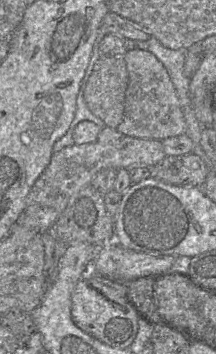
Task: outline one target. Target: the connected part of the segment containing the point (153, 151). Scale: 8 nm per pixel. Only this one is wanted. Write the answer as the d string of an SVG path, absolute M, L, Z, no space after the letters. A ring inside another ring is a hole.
M105 126L92 143L73 144L52 154L51 160L35 181L26 197L24 213L36 221L36 229L43 233L51 230L66 208L69 199L91 184L95 174L101 169L115 170L128 167L155 167L166 156L162 141L127 136L117 129Z

